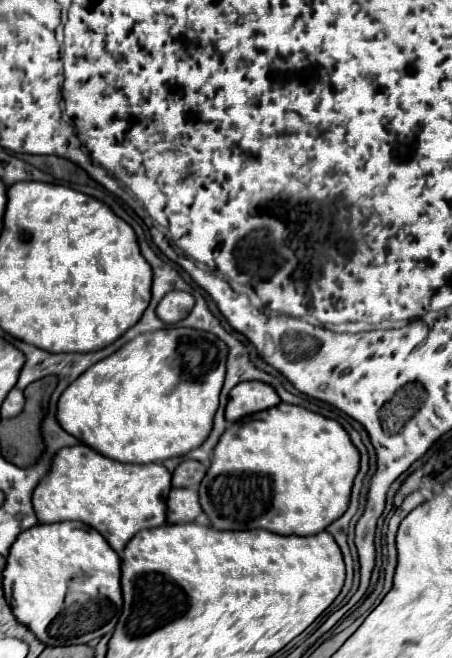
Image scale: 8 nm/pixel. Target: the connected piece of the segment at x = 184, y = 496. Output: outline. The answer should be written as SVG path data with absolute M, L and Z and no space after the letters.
M172 489L166 499L168 523L190 523L202 513L198 493L194 489Z

